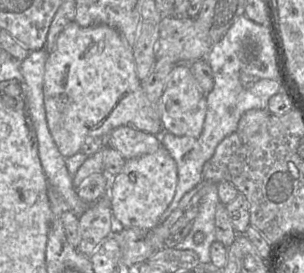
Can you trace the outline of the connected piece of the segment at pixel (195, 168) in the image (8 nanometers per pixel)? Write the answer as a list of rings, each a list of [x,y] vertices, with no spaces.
[[[241,16],[224,37],[212,46],[204,60],[213,71],[214,86],[206,94],[207,111],[201,135],[193,138],[162,132],[159,136],[161,146],[167,149],[178,169],[175,196],[161,216],[160,223],[175,210],[187,192],[201,183],[204,164],[213,156],[218,144],[237,131],[241,117],[252,109],[266,109],[272,96],[288,90],[284,82],[278,41],[269,22],[261,25]]]

